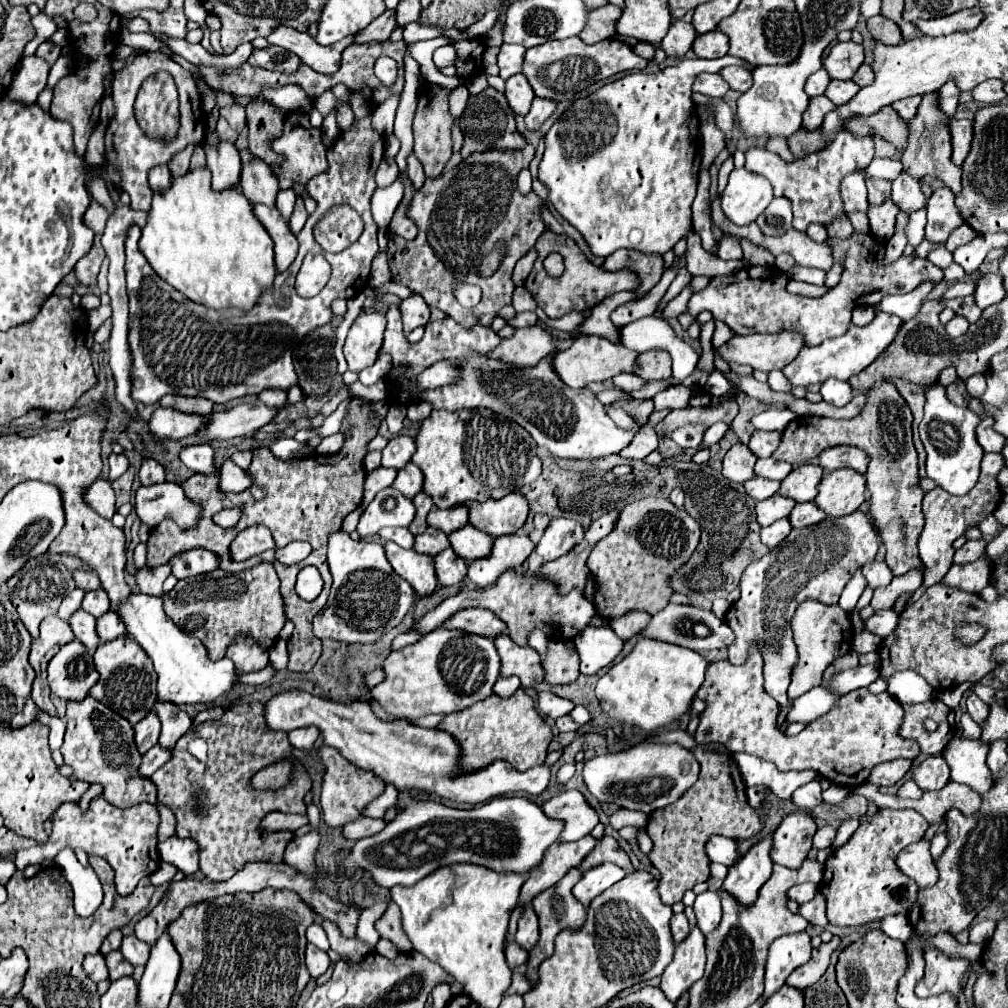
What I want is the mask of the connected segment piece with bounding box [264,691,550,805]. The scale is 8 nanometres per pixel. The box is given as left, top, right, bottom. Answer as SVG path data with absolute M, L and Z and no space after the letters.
M288 691L272 697L266 705L266 723L276 731L292 731L298 727L314 725L320 729L324 743L336 747L346 759L372 771L382 781L392 783L396 789L422 789L436 793L444 799L456 803L478 805L494 797L508 793L526 791L530 795L540 795L550 781L550 767L536 765L528 771L516 771L506 761L494 761L486 769L468 775L454 775L458 771L460 745L446 733L438 729L414 727L402 719L382 721L374 715L366 701L356 701L352 705L342 705L330 699L322 699L302 691Z

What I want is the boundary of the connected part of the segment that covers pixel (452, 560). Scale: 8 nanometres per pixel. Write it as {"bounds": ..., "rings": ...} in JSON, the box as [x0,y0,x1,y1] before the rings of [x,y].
{"bounds":[434,549,466,585],"rings":[[[444,549],[434,557],[436,579],[440,585],[458,585],[466,575],[466,561],[454,555],[452,549]]]}

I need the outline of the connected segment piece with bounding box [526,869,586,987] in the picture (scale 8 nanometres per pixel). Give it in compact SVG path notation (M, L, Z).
M570 869L556 885L548 887L540 895L536 895L534 901L532 901L534 911L538 915L538 921L540 921L540 939L538 939L536 947L532 947L530 957L528 957L526 979L530 981L530 987L534 987L538 983L538 967L540 967L540 963L554 953L554 939L556 939L558 931L564 931L564 929L580 929L582 923L584 923L584 919L586 919L586 907L580 905L574 899L574 895L572 895L572 887L576 885L576 879L580 879L580 869Z

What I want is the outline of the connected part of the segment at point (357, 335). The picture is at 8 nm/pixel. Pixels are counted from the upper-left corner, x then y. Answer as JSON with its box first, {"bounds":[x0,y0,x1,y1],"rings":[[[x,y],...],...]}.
{"bounds":[344,313,386,371],"rings":[[[360,313],[348,331],[344,343],[344,357],[348,361],[350,371],[362,371],[370,367],[382,347],[382,335],[386,329],[384,313]]]}

